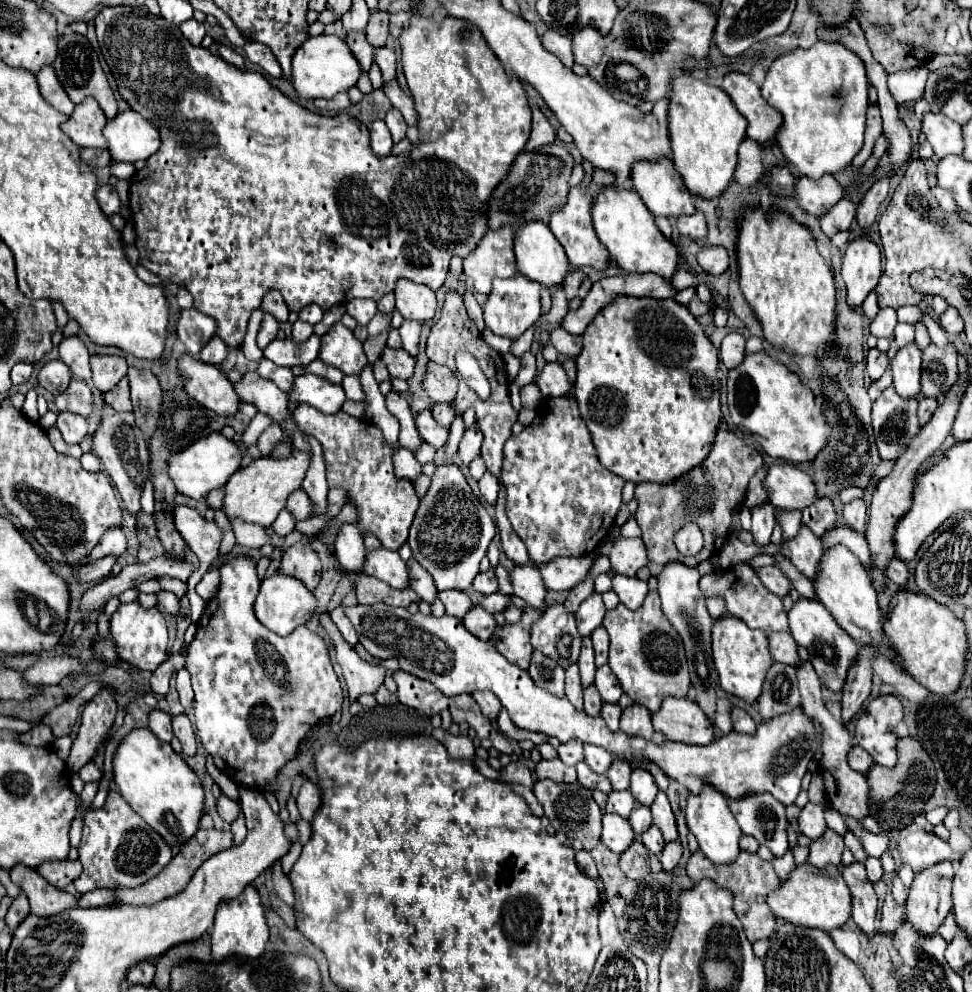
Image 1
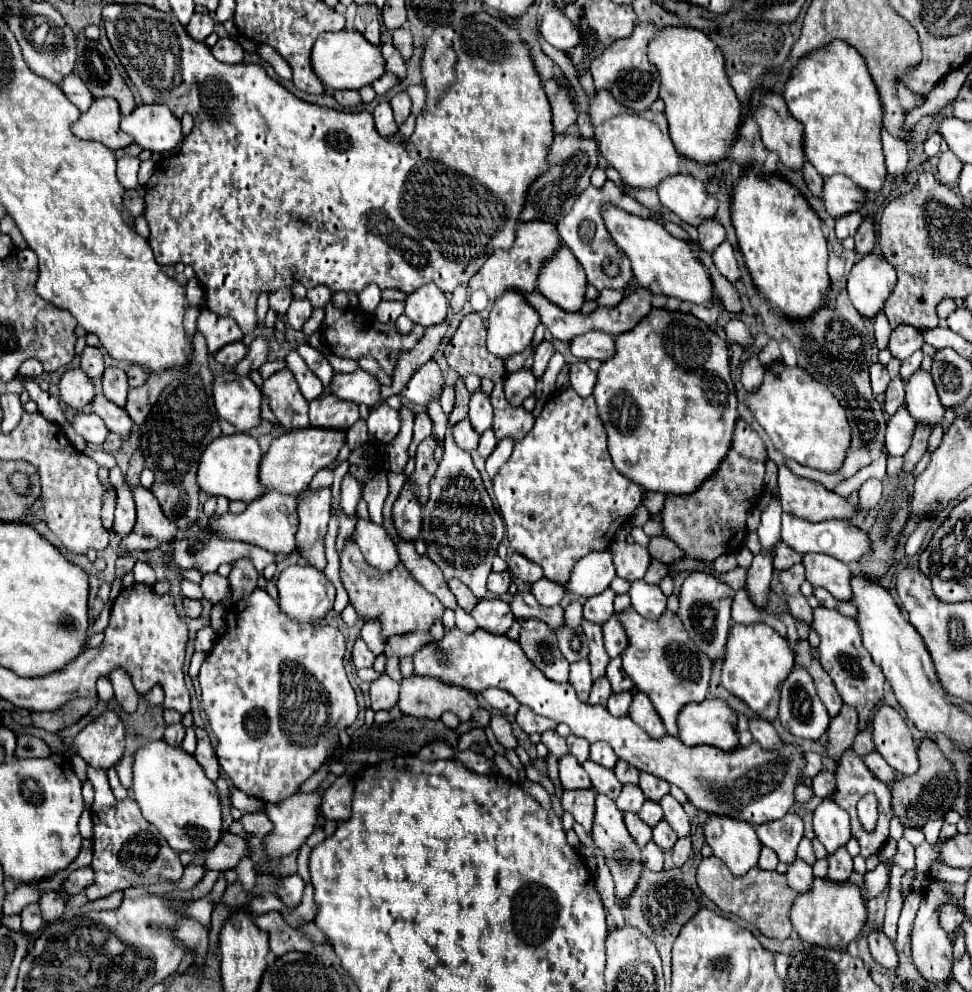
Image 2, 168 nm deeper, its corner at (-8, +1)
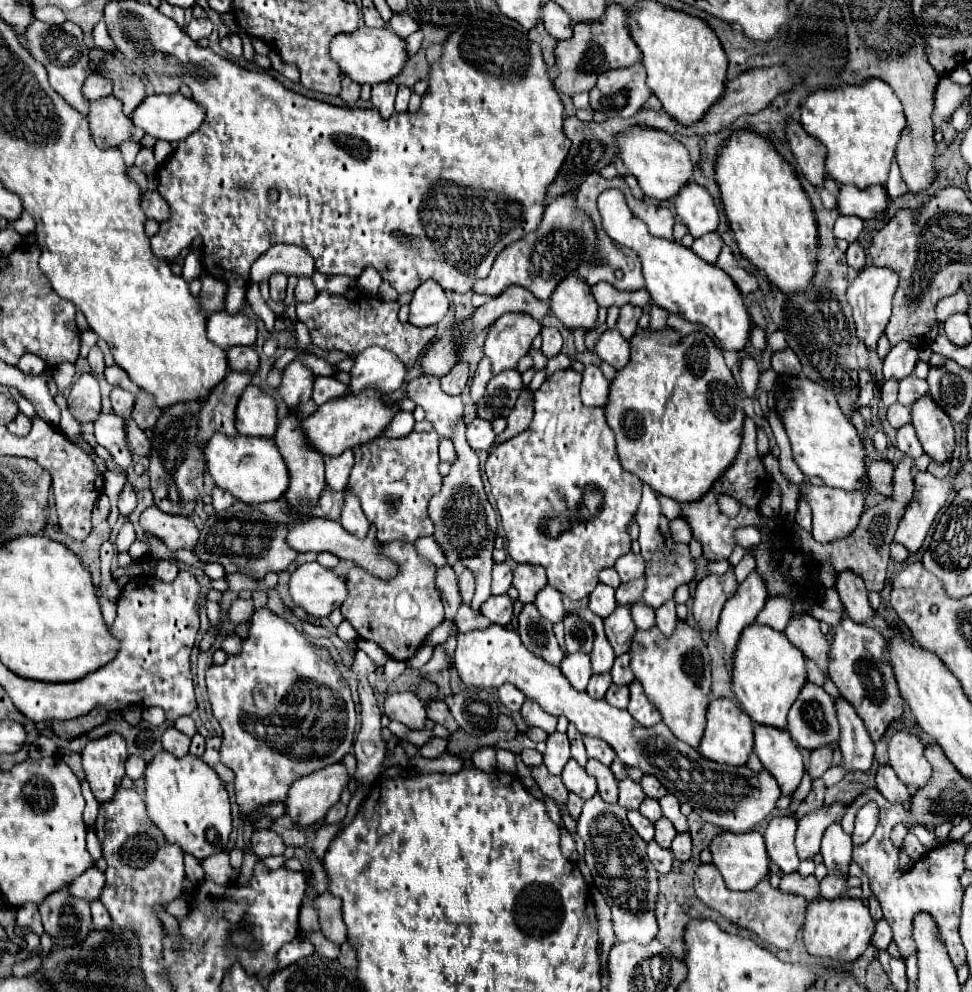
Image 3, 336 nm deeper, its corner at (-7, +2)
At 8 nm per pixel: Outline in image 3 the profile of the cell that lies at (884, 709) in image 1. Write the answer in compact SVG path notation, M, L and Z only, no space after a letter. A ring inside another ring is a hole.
M896 732L888 744L890 766L898 774L900 782L910 788L910 792L920 790L932 776L932 766L924 758L924 744L918 736L910 732Z

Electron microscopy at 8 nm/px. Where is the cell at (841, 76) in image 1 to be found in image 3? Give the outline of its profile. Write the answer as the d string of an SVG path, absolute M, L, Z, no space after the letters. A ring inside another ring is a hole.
M868 80L862 86L844 86L840 90L818 90L812 92L800 108L804 130L818 138L828 148L826 170L840 184L854 184L858 188L868 188L872 184L886 184L892 158L896 156L896 144L906 126L906 116L900 100L890 92L890 86L880 80Z

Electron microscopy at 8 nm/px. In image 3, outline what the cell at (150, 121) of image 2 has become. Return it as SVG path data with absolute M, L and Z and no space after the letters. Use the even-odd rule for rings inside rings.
M154 94L146 96L136 108L132 122L146 134L158 140L178 142L190 136L204 122L204 106L184 94Z

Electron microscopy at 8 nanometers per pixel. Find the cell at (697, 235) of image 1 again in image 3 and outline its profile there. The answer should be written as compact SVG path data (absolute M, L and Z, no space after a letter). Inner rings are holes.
M710 232L710 234L702 236L702 238L696 238L694 244L692 244L692 250L694 250L694 254L698 254L708 264L714 264L720 250L722 250L722 246L724 246L724 242L718 236L718 232Z

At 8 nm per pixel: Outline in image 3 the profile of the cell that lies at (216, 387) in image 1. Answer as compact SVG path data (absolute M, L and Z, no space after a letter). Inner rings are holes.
M248 386L236 408L236 428L242 436L272 438L278 426L276 400L256 386Z

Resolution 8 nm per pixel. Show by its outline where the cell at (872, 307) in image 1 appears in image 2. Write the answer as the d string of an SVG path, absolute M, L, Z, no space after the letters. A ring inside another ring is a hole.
M879 311L879 313L875 315L873 323L875 323L875 341L877 341L877 347L883 349L883 347L887 347L887 343L889 343L891 325L889 325L889 321L887 321L887 317L885 317L883 311Z

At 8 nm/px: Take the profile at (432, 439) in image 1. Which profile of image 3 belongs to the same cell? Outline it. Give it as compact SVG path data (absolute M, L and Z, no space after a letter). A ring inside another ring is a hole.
M474 418L468 424L466 438L468 438L468 444L472 446L472 450L490 450L490 446L496 440L496 434L492 432L492 424L490 422L486 422L482 418Z

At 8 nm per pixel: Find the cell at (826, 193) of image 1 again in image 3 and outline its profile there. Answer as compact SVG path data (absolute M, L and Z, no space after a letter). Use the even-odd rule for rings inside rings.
M850 184L840 186L840 194L838 194L840 214L870 220L870 218L876 218L878 214L886 212L888 204L890 204L890 198L888 198L884 186L870 186L866 190L860 190Z

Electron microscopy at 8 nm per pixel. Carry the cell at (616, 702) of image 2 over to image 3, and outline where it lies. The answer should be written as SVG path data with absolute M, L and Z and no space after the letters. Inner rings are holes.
M612 684L608 688L608 692L606 692L606 702L612 704L612 706L616 706L616 708L626 708L628 706L628 698L630 698L628 686L616 686L616 684Z

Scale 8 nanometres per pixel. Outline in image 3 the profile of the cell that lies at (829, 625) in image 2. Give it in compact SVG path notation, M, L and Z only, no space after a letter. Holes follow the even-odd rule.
M844 618L840 626L832 630L834 640L830 644L830 680L838 686L840 694L854 706L856 714L864 720L870 736L878 742L890 724L902 720L906 702L900 696L894 672L890 662L884 658L886 638L864 624L854 624L850 618Z

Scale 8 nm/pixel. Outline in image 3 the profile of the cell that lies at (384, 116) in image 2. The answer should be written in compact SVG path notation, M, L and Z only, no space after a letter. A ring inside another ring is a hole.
M382 82L382 84L372 86L372 104L384 118L388 118L394 112L396 88L398 86L394 82Z

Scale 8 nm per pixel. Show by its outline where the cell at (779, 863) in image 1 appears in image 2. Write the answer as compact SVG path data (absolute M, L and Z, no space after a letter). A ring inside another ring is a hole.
M797 857L787 869L787 881L789 881L791 889L795 889L797 893L805 893L811 887L811 881L813 881L811 865L807 865L803 859Z

